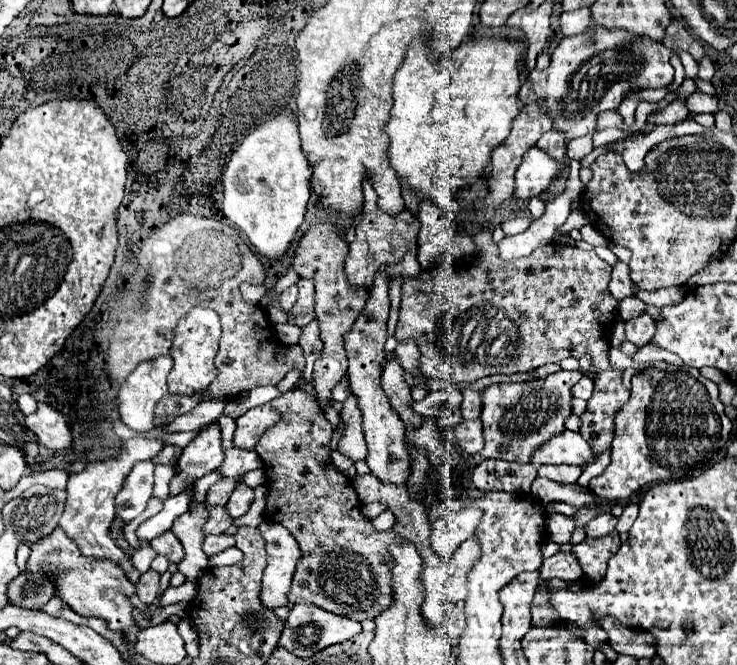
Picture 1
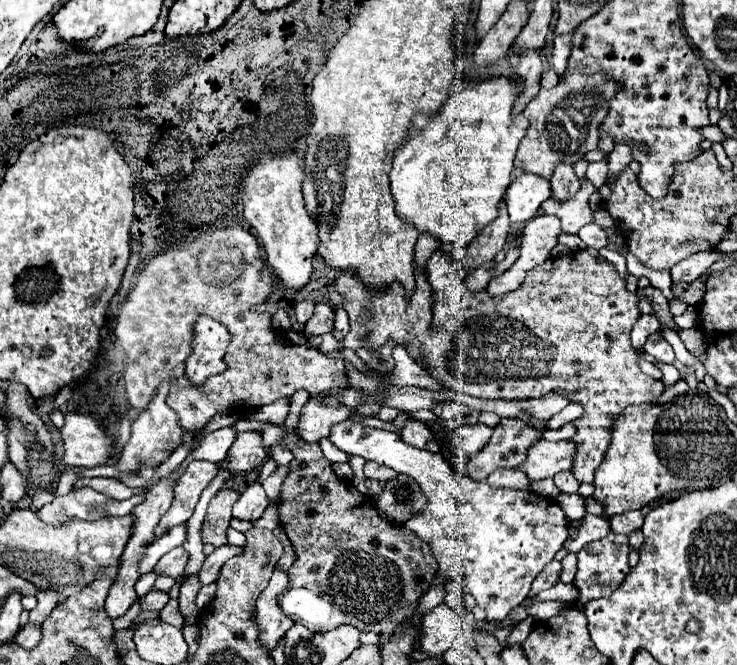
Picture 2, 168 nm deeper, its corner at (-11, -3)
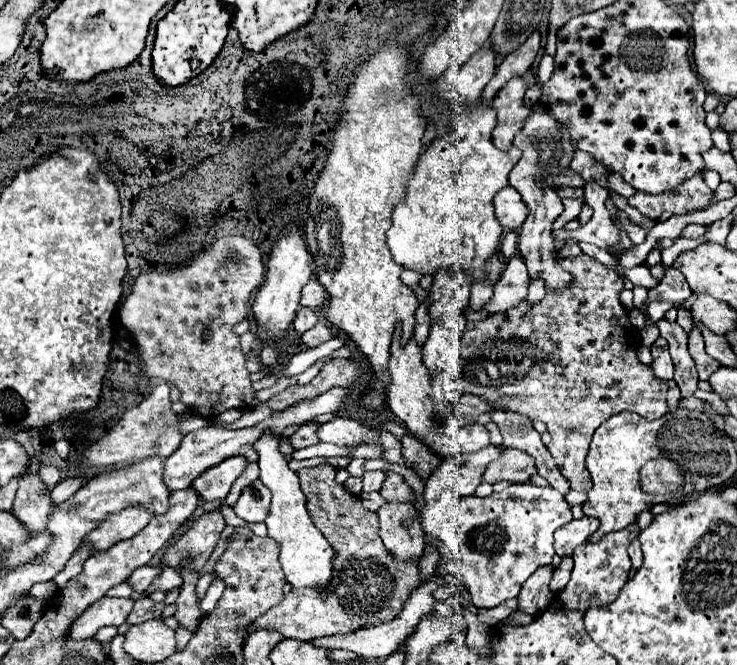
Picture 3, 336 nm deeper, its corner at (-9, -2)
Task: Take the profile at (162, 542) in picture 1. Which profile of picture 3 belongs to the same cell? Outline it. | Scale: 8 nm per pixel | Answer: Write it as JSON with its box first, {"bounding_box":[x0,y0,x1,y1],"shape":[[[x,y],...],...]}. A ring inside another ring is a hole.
{"bounding_box":[129,565,161,591],"shape":[[[145,565],[145,567],[139,567],[139,569],[129,577],[129,583],[133,585],[135,591],[145,591],[145,589],[149,589],[149,585],[159,577],[159,573],[161,573],[161,567]]]}

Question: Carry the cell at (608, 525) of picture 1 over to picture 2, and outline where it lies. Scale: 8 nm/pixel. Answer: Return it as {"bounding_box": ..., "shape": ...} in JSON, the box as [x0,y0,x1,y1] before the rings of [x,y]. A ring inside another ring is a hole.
{"bounding_box":[563,514,611,552],"shape":[[[585,514],[585,518],[581,520],[581,526],[577,530],[575,538],[569,538],[563,548],[567,552],[579,552],[583,546],[587,546],[593,540],[599,540],[603,536],[607,536],[611,532],[609,522],[603,516],[595,516],[595,514]]]}

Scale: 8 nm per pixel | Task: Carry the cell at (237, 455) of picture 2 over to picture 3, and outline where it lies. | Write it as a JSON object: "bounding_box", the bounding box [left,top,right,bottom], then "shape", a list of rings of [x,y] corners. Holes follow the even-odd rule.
{"bounding_box":[193,457,249,501],"shape":[[[229,457],[221,461],[217,467],[211,467],[209,471],[203,471],[193,485],[197,487],[197,493],[203,501],[217,501],[225,499],[235,479],[247,469],[249,461],[245,457]]]}

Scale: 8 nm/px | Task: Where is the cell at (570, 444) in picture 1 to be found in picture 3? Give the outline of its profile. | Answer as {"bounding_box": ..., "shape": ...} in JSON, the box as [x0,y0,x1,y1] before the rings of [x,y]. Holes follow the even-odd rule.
{"bounding_box":[483,451,537,483],"shape":[[[509,451],[489,463],[483,479],[487,483],[497,483],[497,481],[511,481],[511,483],[525,483],[533,475],[537,475],[537,467],[533,463],[531,455],[525,455],[525,451]]]}

